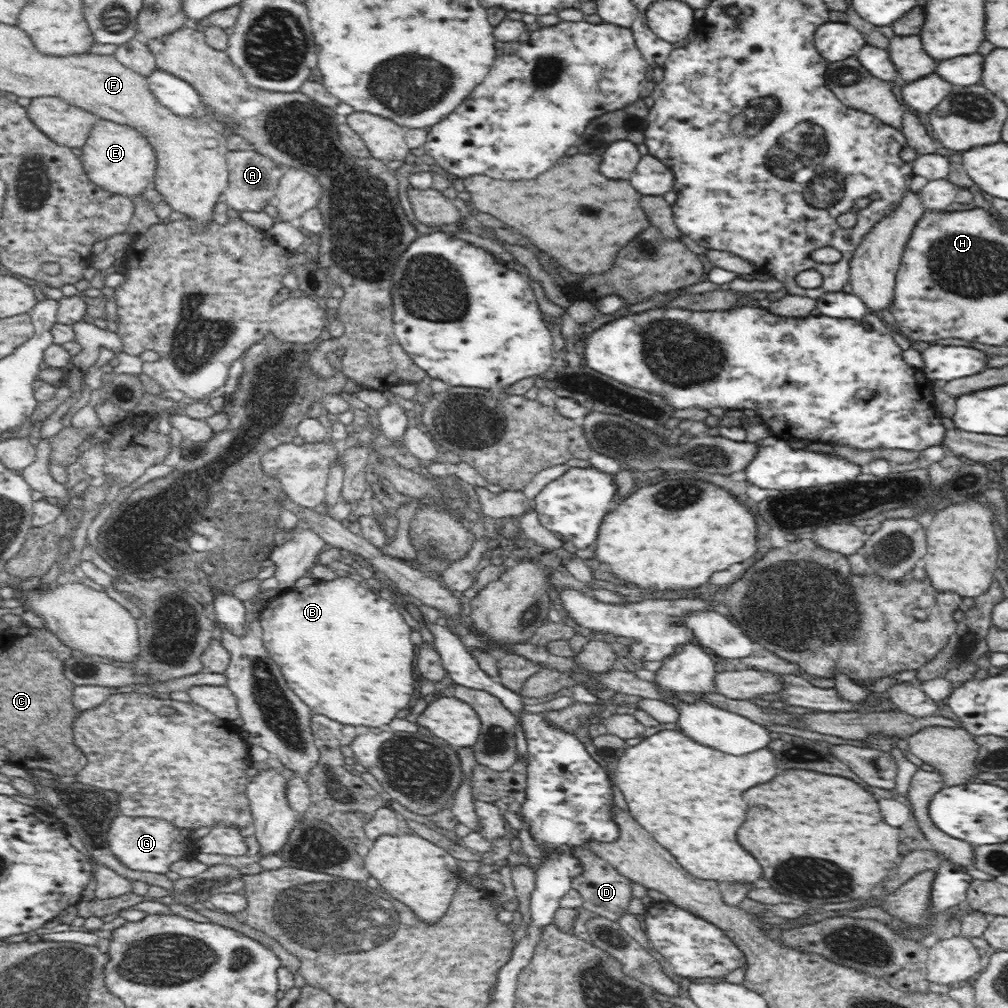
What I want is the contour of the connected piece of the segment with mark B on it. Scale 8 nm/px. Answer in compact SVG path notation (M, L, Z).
M338 577L330 581L316 581L312 585L300 587L298 590L294 588L270 599L267 605L259 610L257 616L261 626L261 642L264 643L265 650L268 651L273 662L280 666L280 671L289 688L314 710L313 714L324 714L342 724L366 726L370 730L374 728L374 731L378 731L390 724L390 721L396 718L396 712L400 708L408 706L412 694L417 692L417 682L412 678L412 664L417 656L416 646L410 641L412 628L404 621L402 614L394 608L394 602L390 604L388 597L380 598L380 595L374 594L374 591L370 592L368 588L362 586L362 582L359 583L349 577Z

